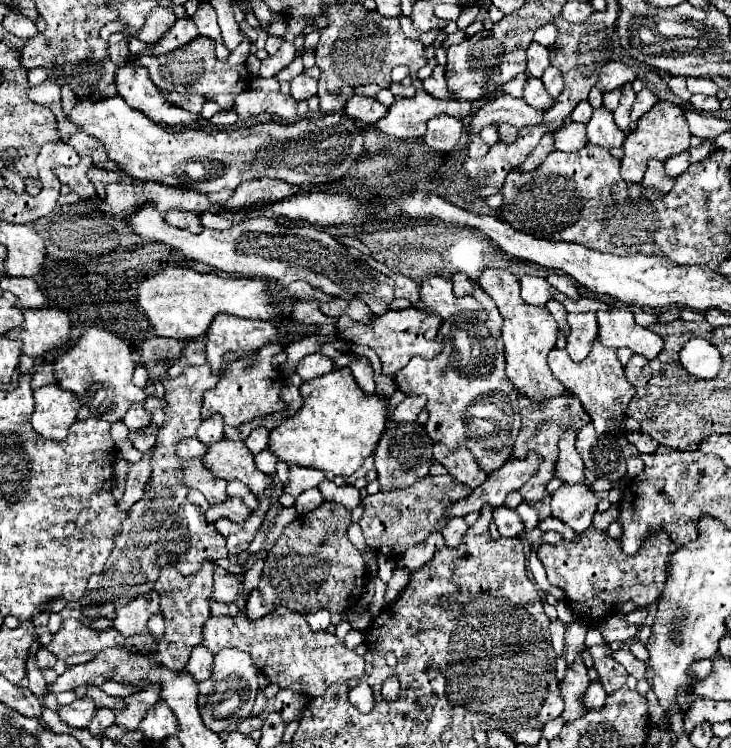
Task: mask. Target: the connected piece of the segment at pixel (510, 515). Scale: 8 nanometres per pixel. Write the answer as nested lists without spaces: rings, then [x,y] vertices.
[[[498,506],[494,508],[494,522],[498,526],[498,532],[500,536],[506,536],[506,538],[514,538],[514,536],[520,536],[522,530],[524,530],[524,524],[522,520],[518,518],[518,514],[506,506]]]

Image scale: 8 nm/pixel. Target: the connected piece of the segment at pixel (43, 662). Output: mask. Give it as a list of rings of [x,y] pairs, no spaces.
[[[40,648],[36,654],[36,660],[38,660],[38,668],[52,668],[58,658],[48,648]]]

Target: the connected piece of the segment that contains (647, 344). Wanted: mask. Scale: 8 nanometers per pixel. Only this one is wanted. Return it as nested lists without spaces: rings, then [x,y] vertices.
[[[612,308],[608,312],[596,312],[598,316],[598,338],[604,346],[612,348],[630,348],[636,354],[642,354],[644,358],[652,360],[662,350],[662,338],[654,332],[650,332],[644,326],[638,326],[634,322],[634,316],[630,308]]]

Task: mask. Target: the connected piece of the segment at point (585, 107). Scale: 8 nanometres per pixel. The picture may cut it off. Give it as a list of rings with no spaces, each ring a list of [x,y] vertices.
[[[582,100],[582,102],[574,108],[574,112],[570,114],[570,118],[576,120],[576,122],[584,122],[584,124],[586,124],[586,122],[590,120],[590,116],[592,116],[592,110],[594,110],[594,108],[590,106],[590,102],[588,102],[588,100]]]

